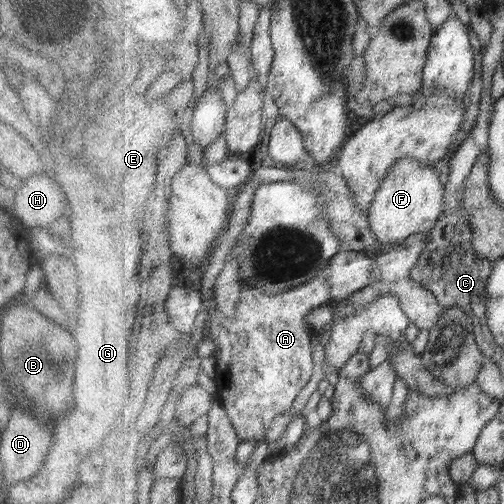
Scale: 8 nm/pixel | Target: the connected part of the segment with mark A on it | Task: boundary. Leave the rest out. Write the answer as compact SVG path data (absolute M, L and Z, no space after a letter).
M321 272L311 276L305 284L277 296L263 292L260 288L256 288L255 284L243 283L240 303L234 318L228 318L216 304L211 305L211 317L205 334L213 338L213 342L218 346L218 350L214 353L217 358L216 376L213 379L217 388L216 397L227 410L231 424L242 442L263 441L277 418L291 409L297 394L309 384L315 362L311 352L313 330L306 323L306 316L312 310L329 305L331 302L334 302L332 287L328 284L327 274Z

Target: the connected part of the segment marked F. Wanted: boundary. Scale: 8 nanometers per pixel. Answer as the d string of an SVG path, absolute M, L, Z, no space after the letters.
M408 156L398 160L380 186L368 214L368 221L378 242L396 246L422 234L426 243L441 216L446 194L447 189L441 184L435 166L424 166L419 160Z

